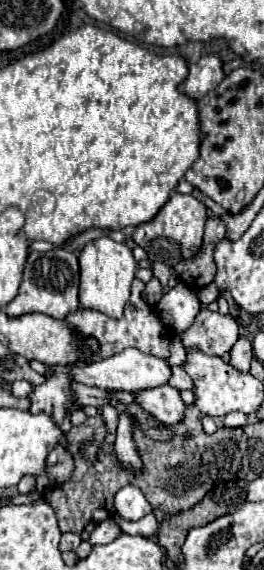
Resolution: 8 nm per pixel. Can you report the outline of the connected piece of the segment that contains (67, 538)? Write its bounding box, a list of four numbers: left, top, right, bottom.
[60,532,80,552]

